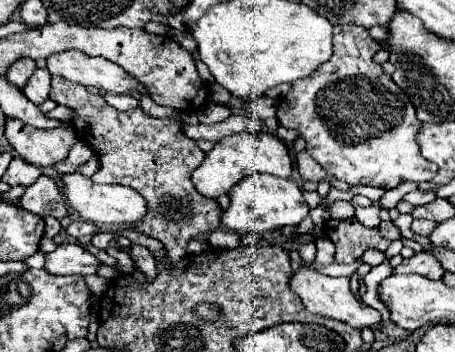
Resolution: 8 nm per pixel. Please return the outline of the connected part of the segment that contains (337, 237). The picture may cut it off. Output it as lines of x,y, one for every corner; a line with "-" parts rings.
327,220
325,236
335,244
335,262
339,264
361,260
369,248
387,250
389,246
389,240
385,240
377,228
365,228
357,220
341,220
339,226
335,226
335,220

